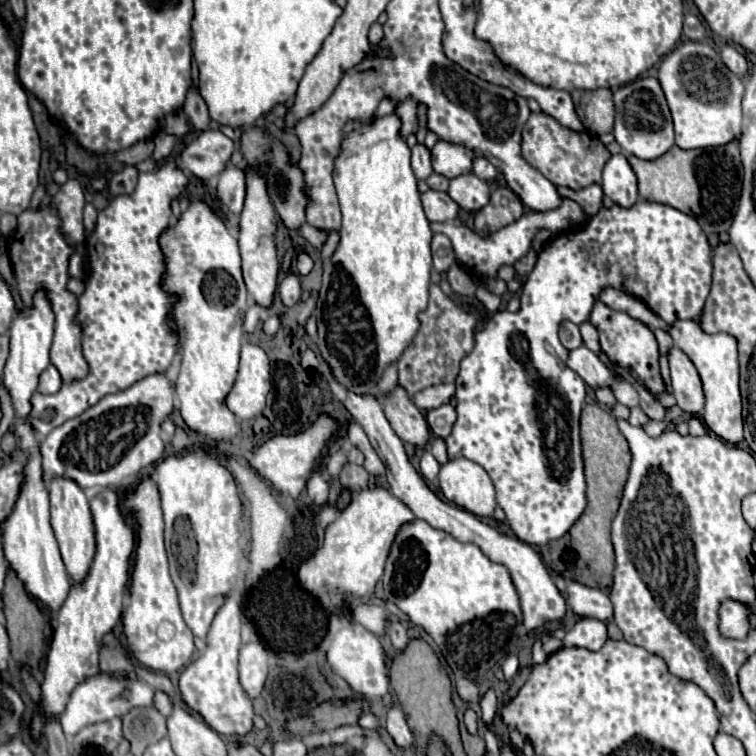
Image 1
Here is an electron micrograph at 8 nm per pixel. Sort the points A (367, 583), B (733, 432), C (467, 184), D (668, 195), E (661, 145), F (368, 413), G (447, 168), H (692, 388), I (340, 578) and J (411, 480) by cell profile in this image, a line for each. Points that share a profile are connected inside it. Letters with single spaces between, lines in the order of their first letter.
A I
B
C
D
E
F J
G
H

